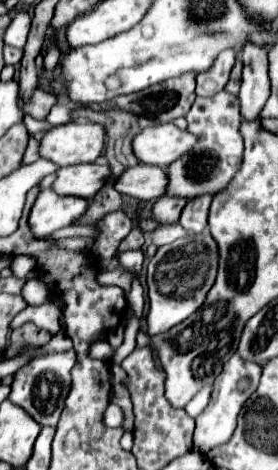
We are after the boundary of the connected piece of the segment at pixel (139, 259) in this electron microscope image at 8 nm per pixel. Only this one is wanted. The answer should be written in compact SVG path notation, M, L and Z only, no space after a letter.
M141 249L123 251L123 253L119 253L119 263L121 263L125 269L129 269L129 271L139 273L139 271L141 271L141 265L143 265L143 251L141 251Z

